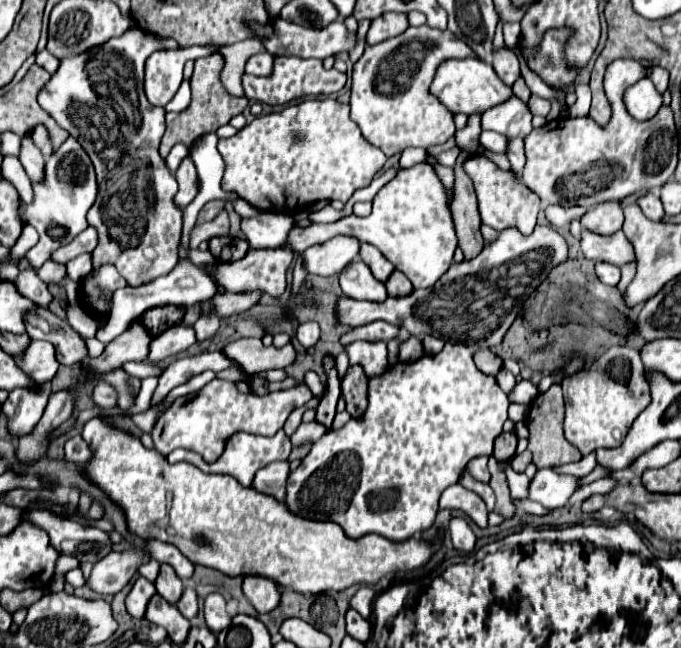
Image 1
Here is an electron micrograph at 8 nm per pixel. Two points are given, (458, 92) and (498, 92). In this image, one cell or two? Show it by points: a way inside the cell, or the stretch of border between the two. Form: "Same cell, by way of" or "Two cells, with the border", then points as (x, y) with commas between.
Same cell, by way of (481, 82)

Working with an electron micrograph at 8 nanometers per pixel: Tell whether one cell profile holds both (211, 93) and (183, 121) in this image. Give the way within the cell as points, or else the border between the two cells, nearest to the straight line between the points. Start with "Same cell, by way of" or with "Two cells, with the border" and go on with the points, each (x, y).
Same cell, by way of (213, 106)

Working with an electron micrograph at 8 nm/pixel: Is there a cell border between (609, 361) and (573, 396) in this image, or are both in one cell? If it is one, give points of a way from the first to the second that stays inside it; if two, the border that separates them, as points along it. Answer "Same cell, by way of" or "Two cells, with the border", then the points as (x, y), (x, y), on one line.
Same cell, by way of (590, 377)

